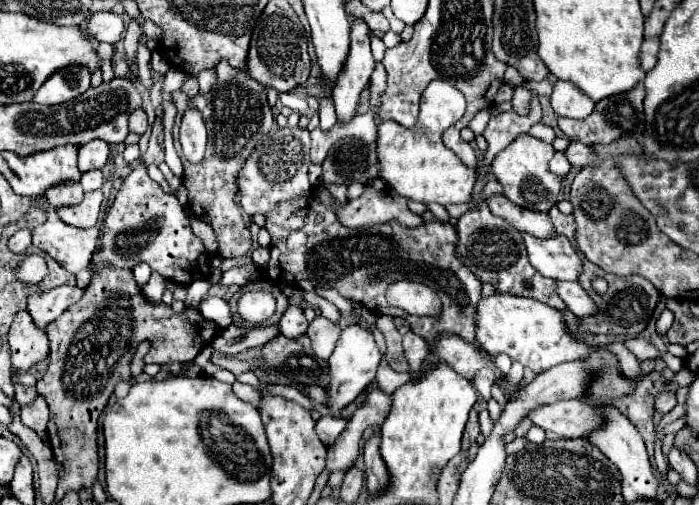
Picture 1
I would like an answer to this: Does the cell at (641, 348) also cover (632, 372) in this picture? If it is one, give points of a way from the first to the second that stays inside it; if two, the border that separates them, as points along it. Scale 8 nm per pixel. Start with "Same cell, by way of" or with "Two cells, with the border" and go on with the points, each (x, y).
Two cells, with the border (624, 343), (624, 345), (628, 348), (628, 351), (631, 351), (641, 362)

